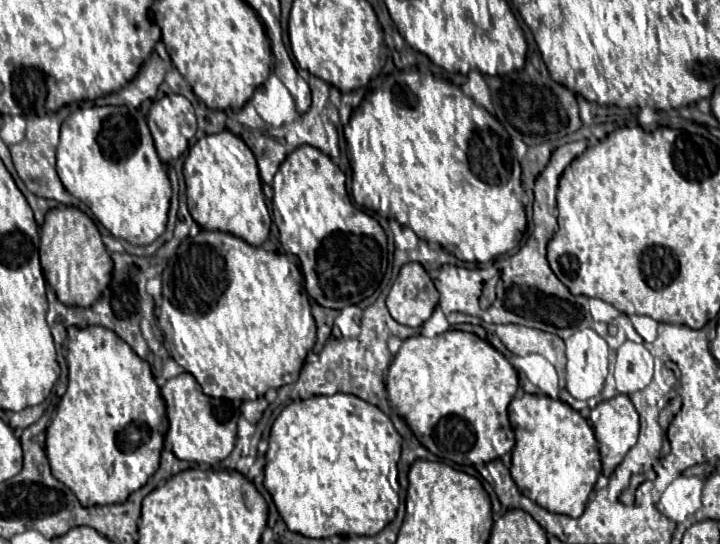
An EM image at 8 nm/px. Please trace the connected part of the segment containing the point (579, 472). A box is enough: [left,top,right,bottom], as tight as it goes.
[508,393,602,517]

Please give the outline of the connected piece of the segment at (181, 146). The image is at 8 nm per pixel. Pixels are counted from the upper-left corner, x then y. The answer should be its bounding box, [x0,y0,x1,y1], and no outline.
[147,94,197,161]

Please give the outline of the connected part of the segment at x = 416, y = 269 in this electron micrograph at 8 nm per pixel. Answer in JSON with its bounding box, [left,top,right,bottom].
[388,263,438,327]

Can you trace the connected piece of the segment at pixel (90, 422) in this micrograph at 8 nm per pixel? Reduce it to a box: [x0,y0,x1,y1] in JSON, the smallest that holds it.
[46,325,168,507]

